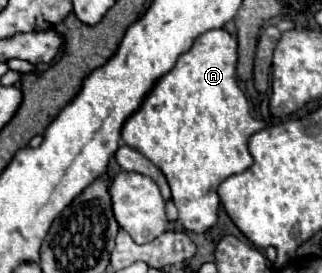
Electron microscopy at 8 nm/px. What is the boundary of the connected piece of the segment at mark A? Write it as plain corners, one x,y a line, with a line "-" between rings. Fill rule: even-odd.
224,28
208,30
206,34
198,36
192,48
178,58
174,68
154,84
154,88
146,94
142,106
122,126
124,144
144,154
164,172
172,190
172,200
178,208
178,220
186,230
192,232
204,232
216,224
216,210
220,204
216,188
222,180
234,172
244,172
252,164
252,156
248,152
248,136
262,128
254,118
250,118
248,100
236,84
236,60
236,38

